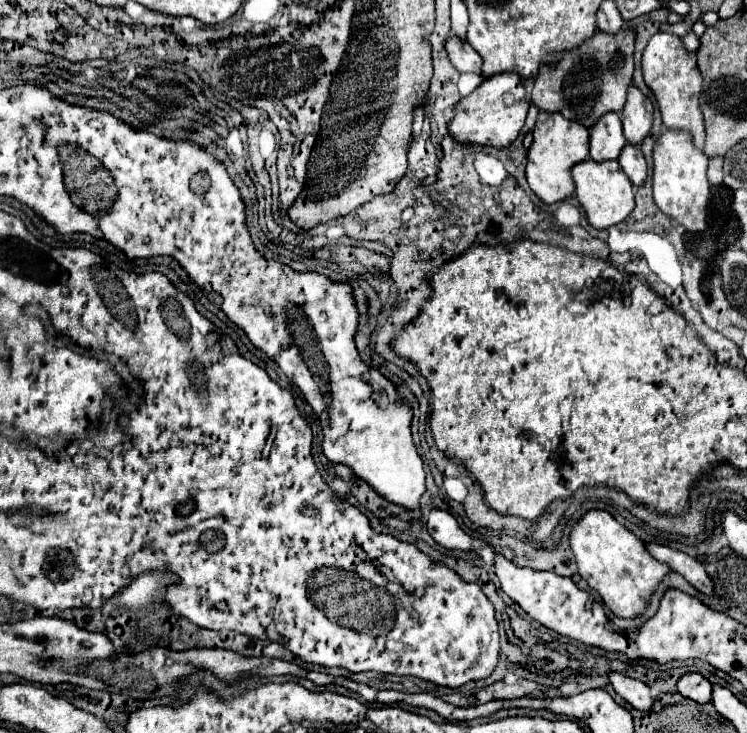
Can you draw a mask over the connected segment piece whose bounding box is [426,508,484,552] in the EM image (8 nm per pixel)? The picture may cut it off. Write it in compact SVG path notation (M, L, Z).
M434 508L430 510L428 514L428 532L430 536L444 548L448 550L464 550L468 552L470 546L484 546L482 540L476 540L472 536L468 536L460 526L458 522L454 520L454 516L450 512L444 512L440 508Z

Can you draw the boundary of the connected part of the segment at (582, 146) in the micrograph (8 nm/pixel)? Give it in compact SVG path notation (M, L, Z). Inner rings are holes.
M538 112L536 126L532 130L532 146L528 148L526 178L532 192L546 204L564 200L574 192L570 168L588 158L588 130L578 122L566 120L558 112Z

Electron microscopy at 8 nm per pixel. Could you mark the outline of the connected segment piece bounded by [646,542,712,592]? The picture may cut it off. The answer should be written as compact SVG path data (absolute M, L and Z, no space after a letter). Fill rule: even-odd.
M646 542L646 550L660 562L668 564L674 572L682 574L692 586L696 586L700 592L712 592L712 582L704 570L704 566L694 560L692 556L674 550L666 544L658 544L658 542Z

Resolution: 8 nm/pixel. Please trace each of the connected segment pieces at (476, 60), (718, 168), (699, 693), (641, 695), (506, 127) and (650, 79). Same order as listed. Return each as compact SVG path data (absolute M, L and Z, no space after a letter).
M450 36L446 40L446 52L450 56L452 66L458 72L474 72L474 74L480 74L482 58L478 56L478 52L468 42L460 42L456 36Z
M716 156L716 158L710 158L708 162L708 180L710 184L718 186L723 181L723 157Z
M688 672L678 680L678 692L684 698L692 698L694 702L700 702L700 704L710 702L710 690L712 690L712 684L704 676L694 672Z
M610 672L608 674L608 680L610 680L614 692L618 696L622 696L632 708L644 710L644 712L652 708L654 698L650 696L650 688L644 682L634 680L634 678L628 678L628 676L618 674L618 672Z
M514 72L494 74L484 78L482 84L472 94L468 94L458 102L456 114L448 128L458 142L474 142L480 146L504 148L510 146L510 142L514 142L518 132L522 130L528 114L528 106L530 104L526 100L526 90L518 74Z
M658 32L650 38L648 46L644 48L642 72L644 72L646 86L654 92L656 102L660 104L664 126L688 130L694 138L694 144L702 150L706 140L706 128L704 128L704 116L698 106L698 100L700 100L704 78L696 64L696 52L688 52L676 34Z

